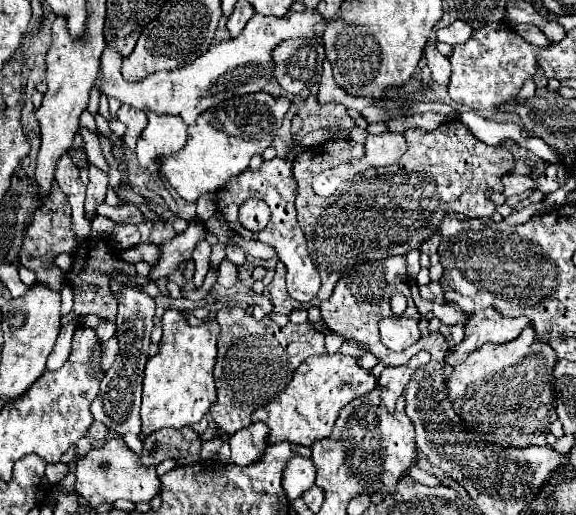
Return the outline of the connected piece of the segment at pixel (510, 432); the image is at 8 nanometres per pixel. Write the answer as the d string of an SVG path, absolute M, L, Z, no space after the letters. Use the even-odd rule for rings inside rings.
M525 329L517 339L495 345L485 343L447 375L447 397L465 427L483 441L501 447L543 445L541 437L557 421L553 395L555 353L549 345L535 341L533 329Z

